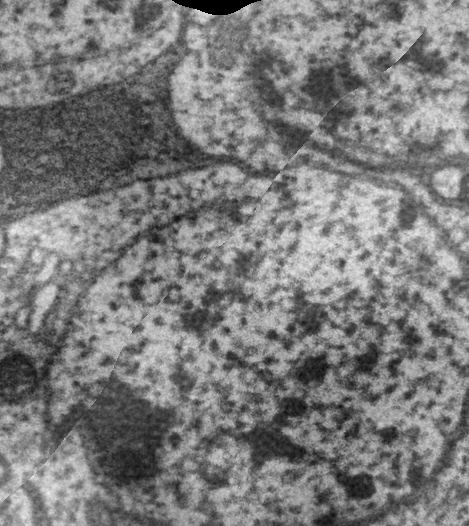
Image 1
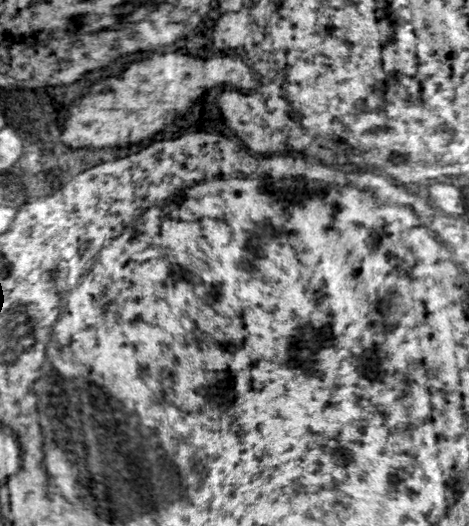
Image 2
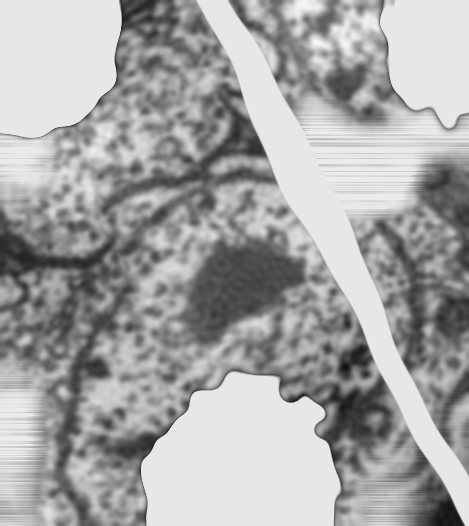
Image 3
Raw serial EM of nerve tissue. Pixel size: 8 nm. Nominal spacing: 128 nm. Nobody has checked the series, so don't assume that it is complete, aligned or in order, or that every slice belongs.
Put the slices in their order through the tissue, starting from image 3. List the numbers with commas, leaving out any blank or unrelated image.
3, 1, 2

